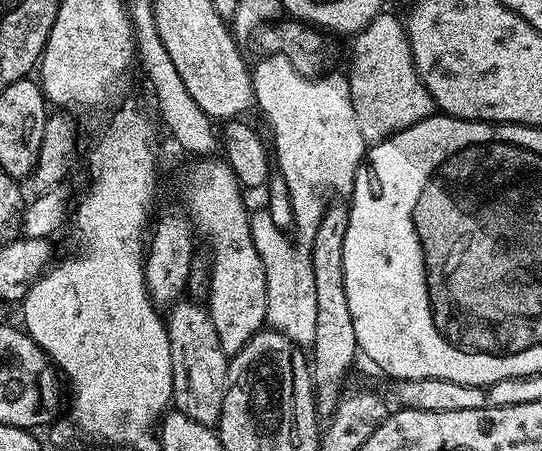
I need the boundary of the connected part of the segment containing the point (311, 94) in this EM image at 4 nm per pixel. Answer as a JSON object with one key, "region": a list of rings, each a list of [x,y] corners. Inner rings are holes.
{"region":[[[272,52],[263,55],[263,60],[258,65],[253,65],[252,75],[254,77],[254,104],[256,108],[266,115],[266,120],[270,123],[274,130],[274,148],[272,144],[273,153],[278,154],[278,164],[276,164],[277,171],[281,172],[284,182],[288,182],[288,194],[292,194],[292,214],[294,215],[294,223],[292,231],[295,232],[294,241],[290,241],[285,236],[283,229],[270,218],[265,210],[255,211],[250,218],[250,229],[252,230],[252,242],[256,242],[256,250],[260,254],[260,262],[264,262],[264,278],[266,279],[266,324],[271,329],[288,337],[293,344],[299,346],[313,345],[316,338],[316,278],[312,278],[312,258],[310,251],[312,250],[312,238],[316,238],[316,228],[320,226],[320,220],[324,218],[326,209],[330,207],[331,203],[337,201],[339,198],[346,198],[353,193],[354,179],[358,173],[358,169],[364,163],[364,157],[368,151],[368,143],[360,134],[359,123],[356,122],[356,111],[352,106],[352,94],[350,93],[350,81],[345,75],[330,76],[331,74],[323,74],[317,78],[309,76],[301,76],[298,71],[292,66],[292,62],[282,52]]]}

